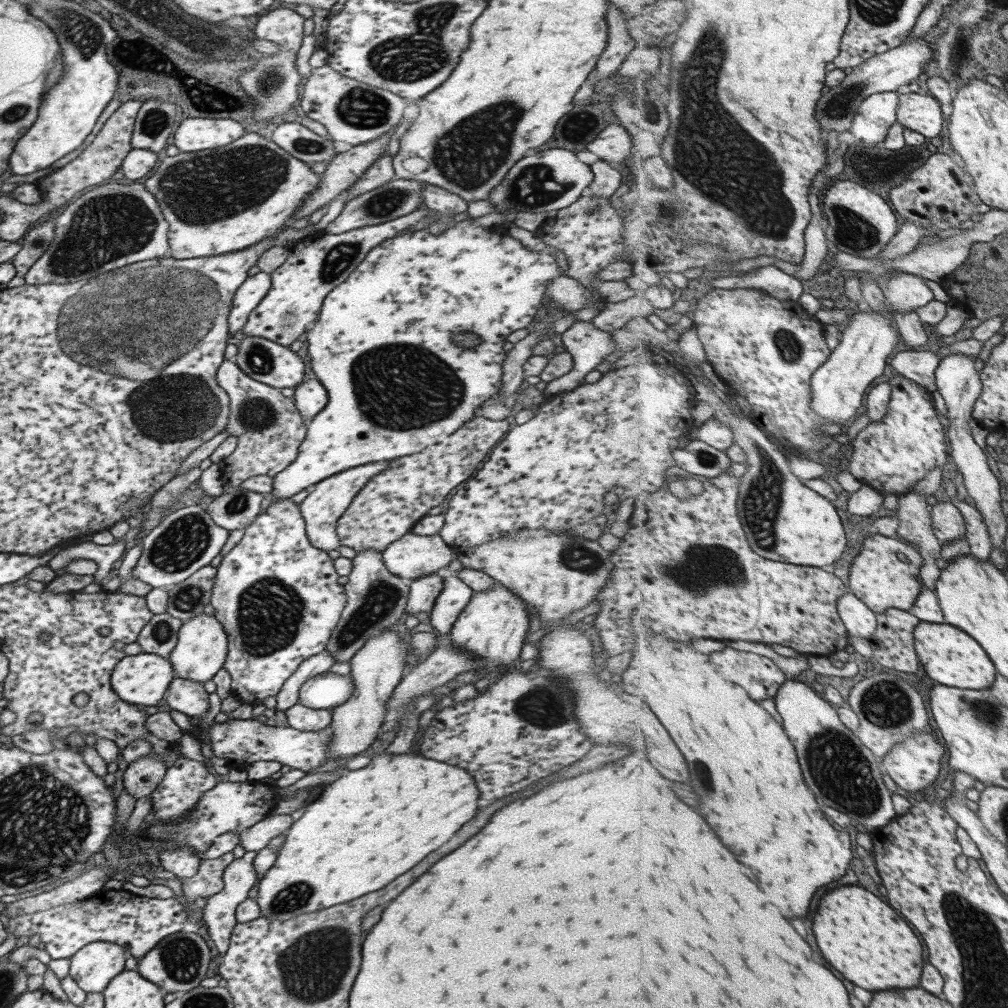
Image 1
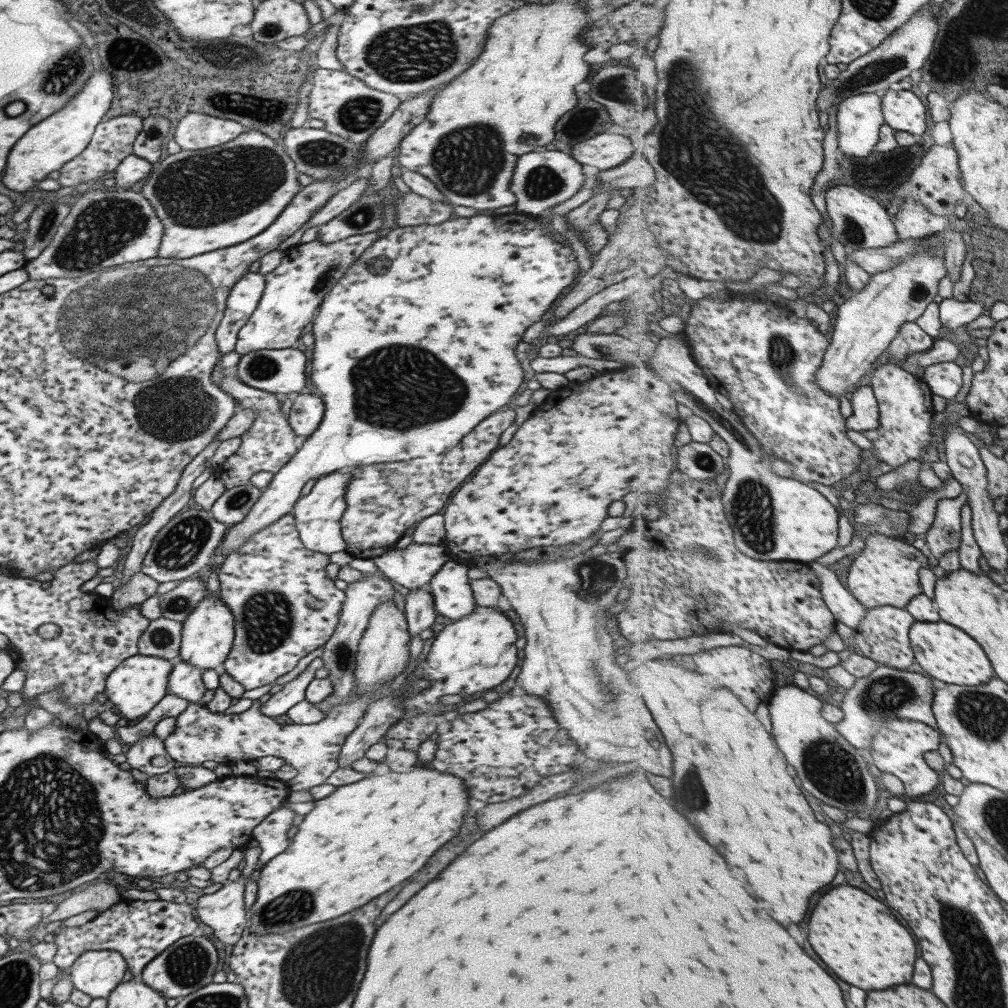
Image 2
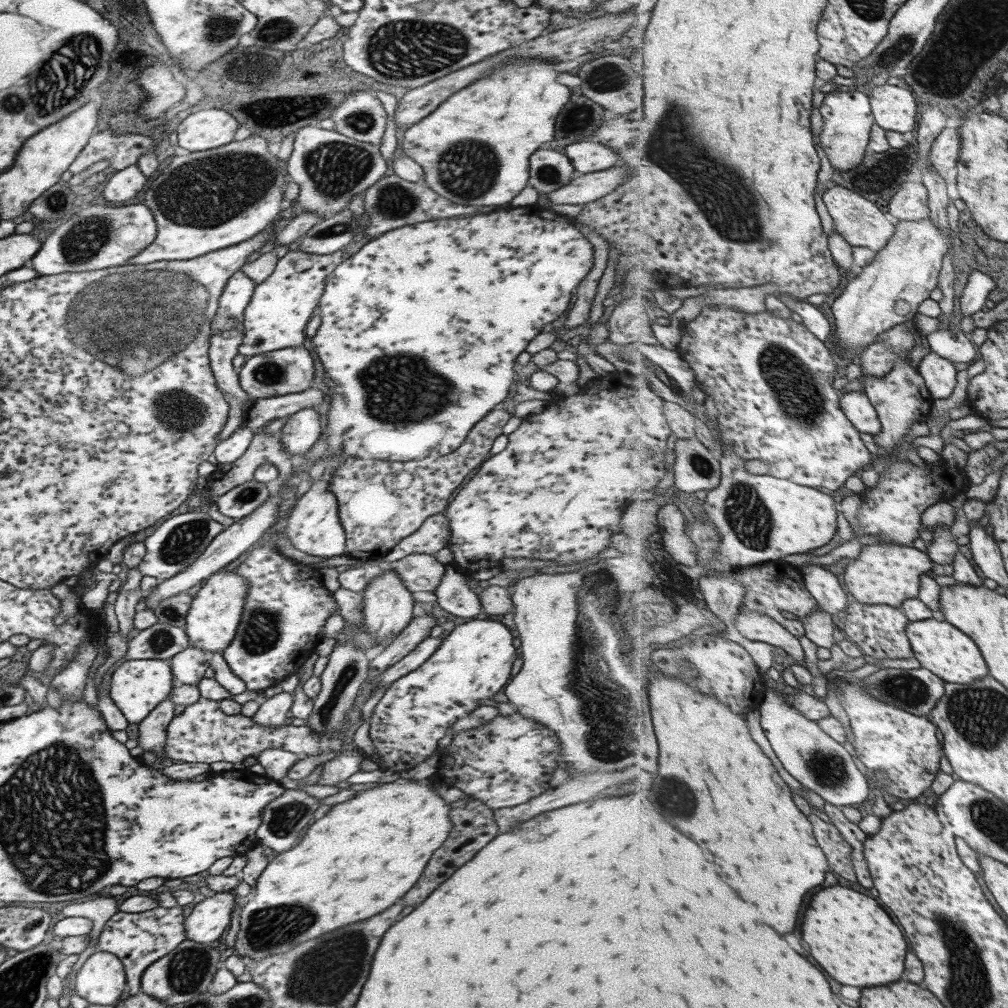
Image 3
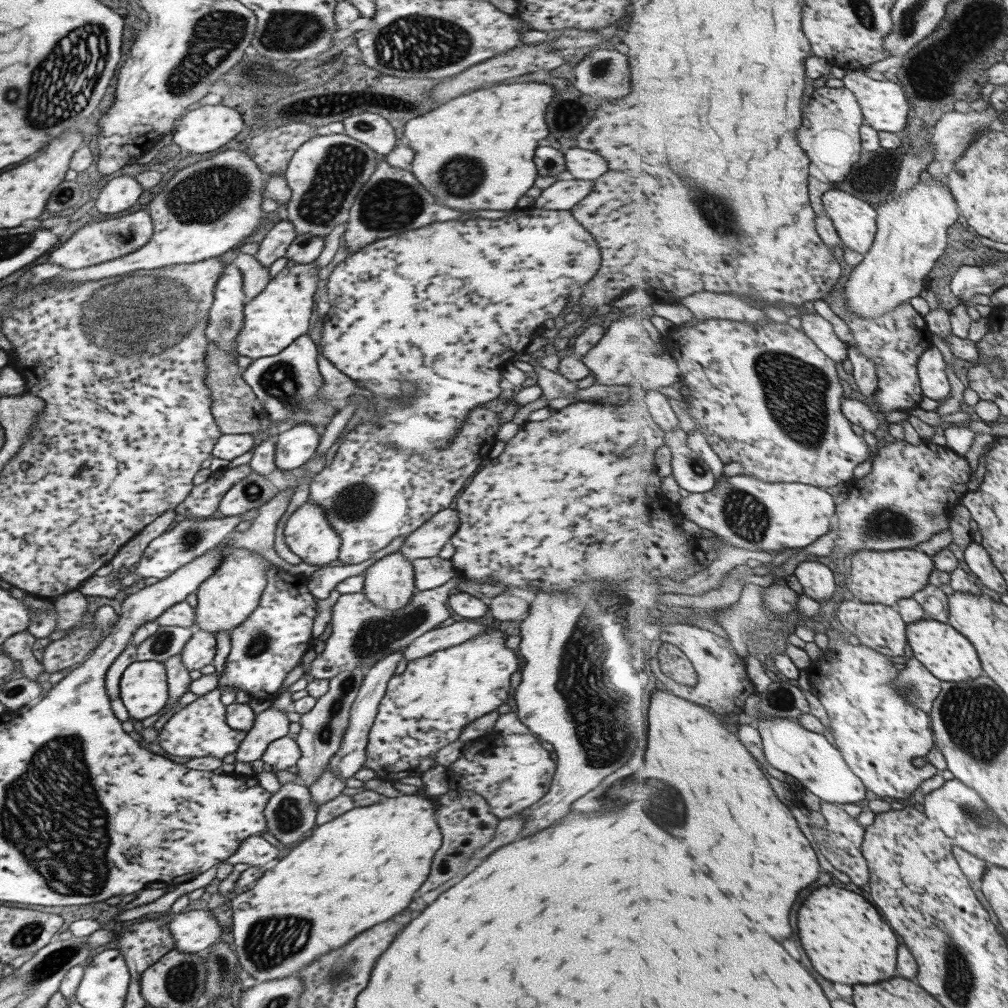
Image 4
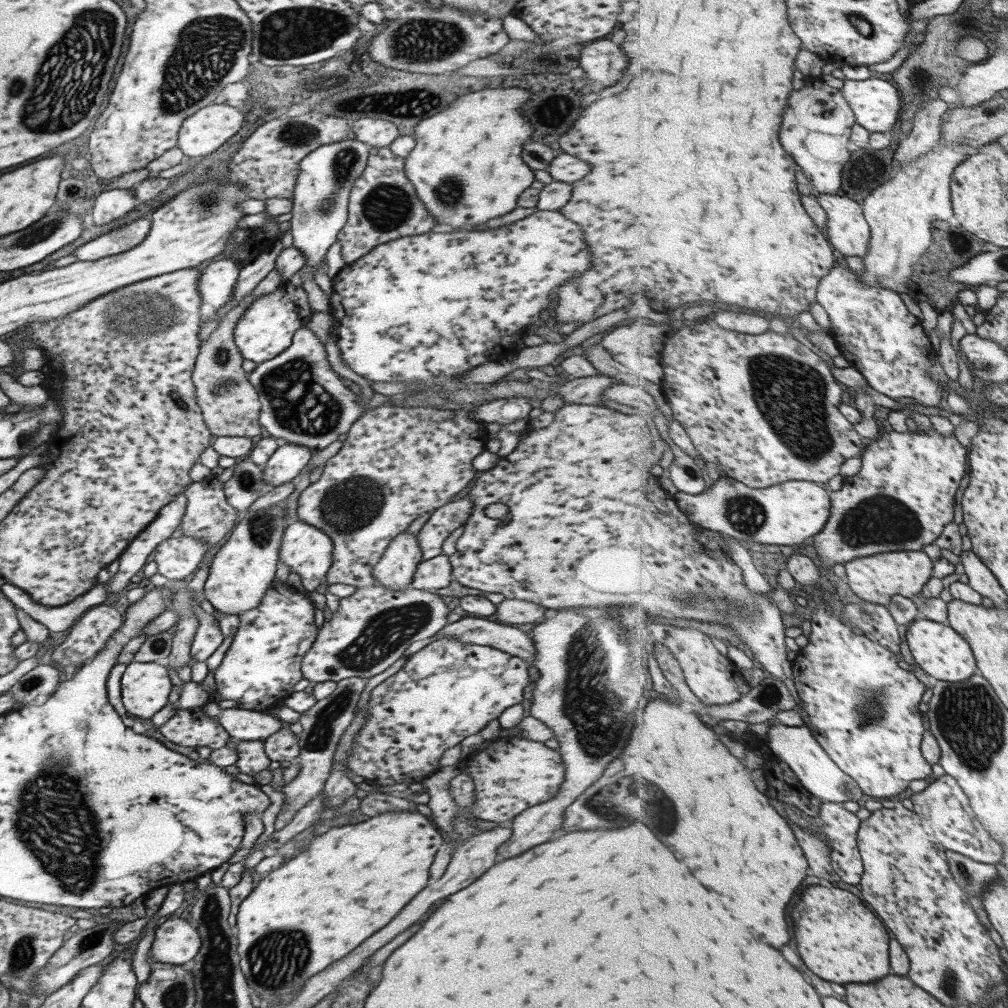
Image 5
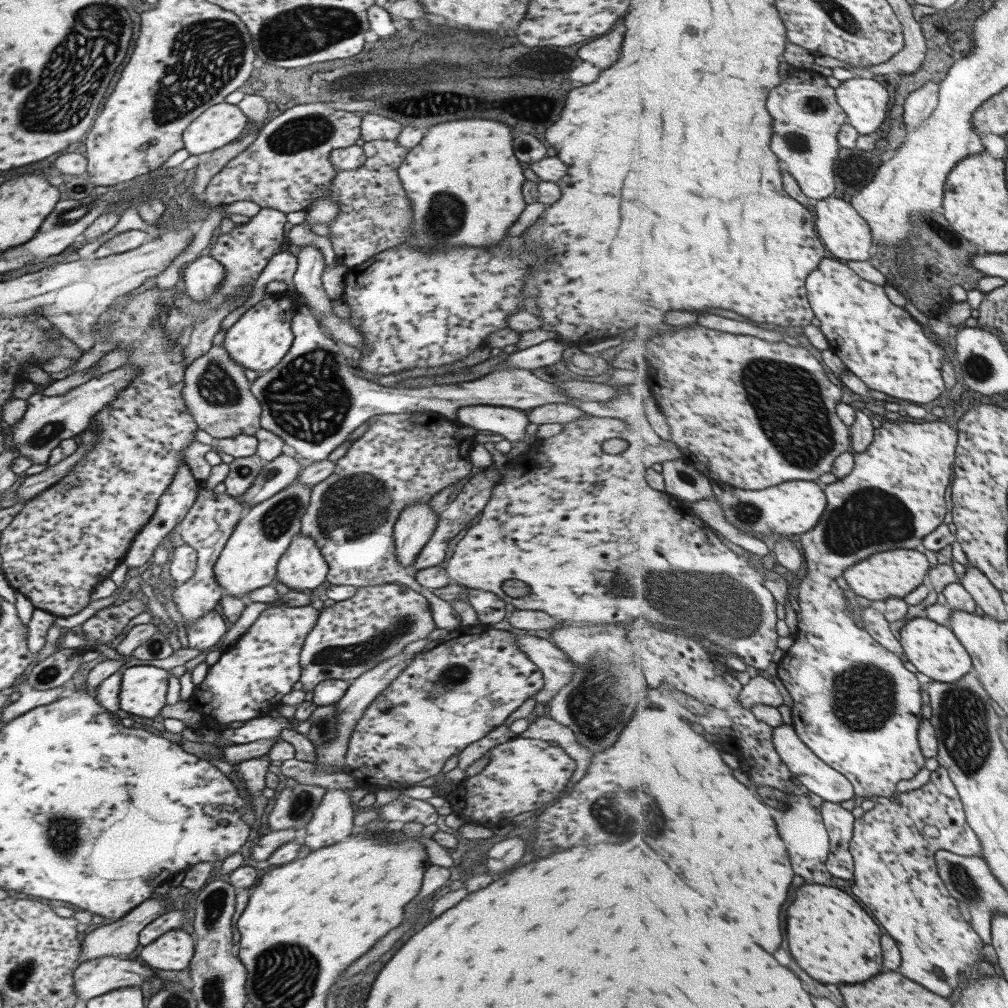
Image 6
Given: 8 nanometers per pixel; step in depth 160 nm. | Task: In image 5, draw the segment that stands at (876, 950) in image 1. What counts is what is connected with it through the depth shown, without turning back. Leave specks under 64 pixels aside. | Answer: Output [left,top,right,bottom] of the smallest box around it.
[793,886,891,984]

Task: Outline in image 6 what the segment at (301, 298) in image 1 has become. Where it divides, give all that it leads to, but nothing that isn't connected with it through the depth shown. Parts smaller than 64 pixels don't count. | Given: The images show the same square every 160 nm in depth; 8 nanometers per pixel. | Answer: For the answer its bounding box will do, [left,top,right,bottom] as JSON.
[222,294,301,373]

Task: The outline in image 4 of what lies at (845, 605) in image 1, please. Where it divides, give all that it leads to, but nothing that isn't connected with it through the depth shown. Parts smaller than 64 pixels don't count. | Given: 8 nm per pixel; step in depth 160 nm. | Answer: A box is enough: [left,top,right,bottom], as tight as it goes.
[794,560,839,601]

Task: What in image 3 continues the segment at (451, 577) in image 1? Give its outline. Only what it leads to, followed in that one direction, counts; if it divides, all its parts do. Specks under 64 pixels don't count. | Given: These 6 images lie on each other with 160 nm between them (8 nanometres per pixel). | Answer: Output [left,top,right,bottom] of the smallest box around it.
[433,564,481,619]

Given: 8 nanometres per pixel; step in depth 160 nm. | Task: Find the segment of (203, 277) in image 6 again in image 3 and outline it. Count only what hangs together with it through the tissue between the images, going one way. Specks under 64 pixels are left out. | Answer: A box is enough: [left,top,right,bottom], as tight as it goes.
[208,271,255,441]

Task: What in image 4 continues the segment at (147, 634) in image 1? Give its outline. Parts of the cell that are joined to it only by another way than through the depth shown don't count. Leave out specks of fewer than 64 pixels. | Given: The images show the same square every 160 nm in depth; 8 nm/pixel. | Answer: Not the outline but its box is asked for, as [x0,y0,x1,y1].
[136,625,197,662]

